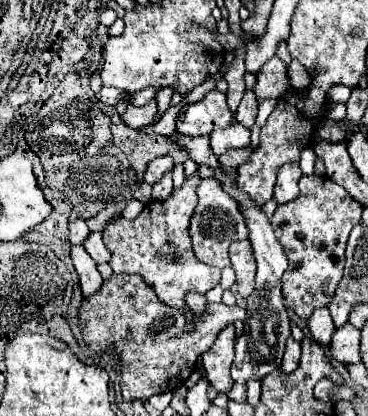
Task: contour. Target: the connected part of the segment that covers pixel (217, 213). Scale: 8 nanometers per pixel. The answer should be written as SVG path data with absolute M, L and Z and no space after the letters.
M203 178L201 184L197 186L197 208L191 216L189 224L189 236L191 236L191 246L195 256L203 264L211 264L217 268L229 266L229 244L235 240L245 240L247 238L247 228L245 220L237 208L237 202L231 196L225 196L221 192L221 184L217 184L215 178Z

